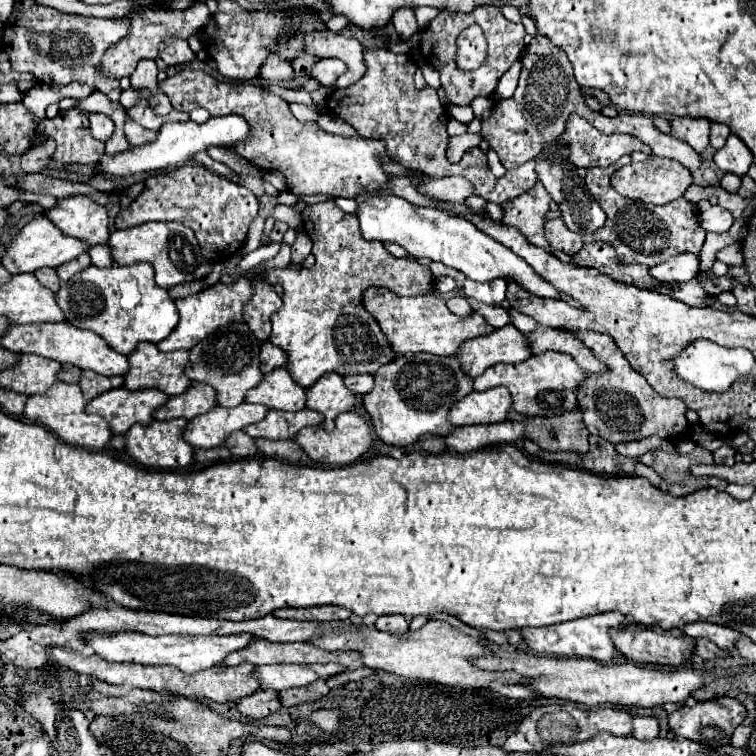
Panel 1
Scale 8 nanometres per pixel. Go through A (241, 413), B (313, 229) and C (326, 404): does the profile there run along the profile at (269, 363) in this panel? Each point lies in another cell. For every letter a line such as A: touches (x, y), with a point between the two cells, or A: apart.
A: apart
B: touches (281, 350)
C: apart

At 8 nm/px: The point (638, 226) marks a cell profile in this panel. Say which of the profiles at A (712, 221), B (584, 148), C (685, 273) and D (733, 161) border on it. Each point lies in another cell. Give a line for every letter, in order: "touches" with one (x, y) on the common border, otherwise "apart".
A: touches (699, 223)
B: touches (610, 164)
C: touches (674, 257)
D: apart

